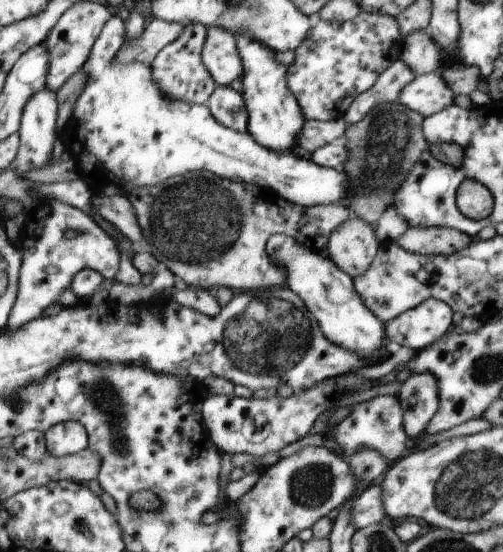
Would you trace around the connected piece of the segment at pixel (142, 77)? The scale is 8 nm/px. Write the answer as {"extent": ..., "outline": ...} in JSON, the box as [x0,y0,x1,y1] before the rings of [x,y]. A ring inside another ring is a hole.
{"extent":[63,16,350,207],"outline":[[[114,16],[104,26],[90,59],[86,61],[84,71],[88,73],[88,85],[76,100],[71,121],[63,132],[65,146],[76,160],[77,173],[89,185],[93,195],[128,196],[134,187],[158,185],[167,179],[190,172],[212,171],[216,175],[222,175],[222,179],[270,188],[284,199],[304,207],[342,206],[342,203],[346,203],[349,198],[350,179],[345,172],[320,167],[313,160],[304,159],[302,154],[272,151],[258,143],[250,133],[238,133],[224,127],[212,115],[208,104],[170,99],[170,96],[162,91],[161,84],[154,79],[151,64],[116,61],[116,55],[125,43],[126,22]]]}

